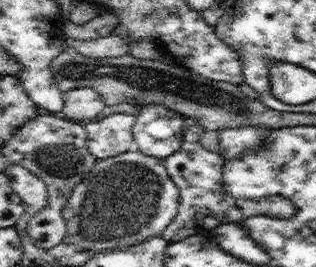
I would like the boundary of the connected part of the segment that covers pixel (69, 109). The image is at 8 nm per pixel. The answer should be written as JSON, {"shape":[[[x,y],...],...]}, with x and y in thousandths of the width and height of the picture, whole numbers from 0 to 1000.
{"shape":[[[275,326],[222,337],[203,348],[199,363],[203,390],[193,419],[215,449],[253,464],[307,449],[335,397],[316,352]]]}

